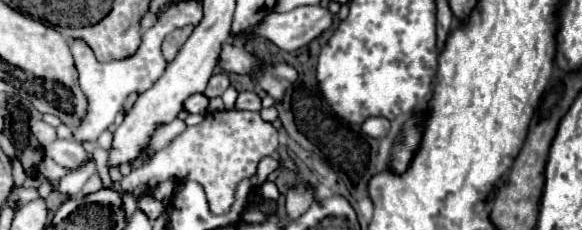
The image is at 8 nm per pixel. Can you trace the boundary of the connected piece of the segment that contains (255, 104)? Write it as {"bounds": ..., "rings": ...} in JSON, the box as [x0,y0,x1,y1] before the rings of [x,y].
{"bounds":[236,91,262,111],"rings":[[[242,91],[236,101],[236,109],[246,109],[246,111],[260,111],[262,101],[254,91]]]}

